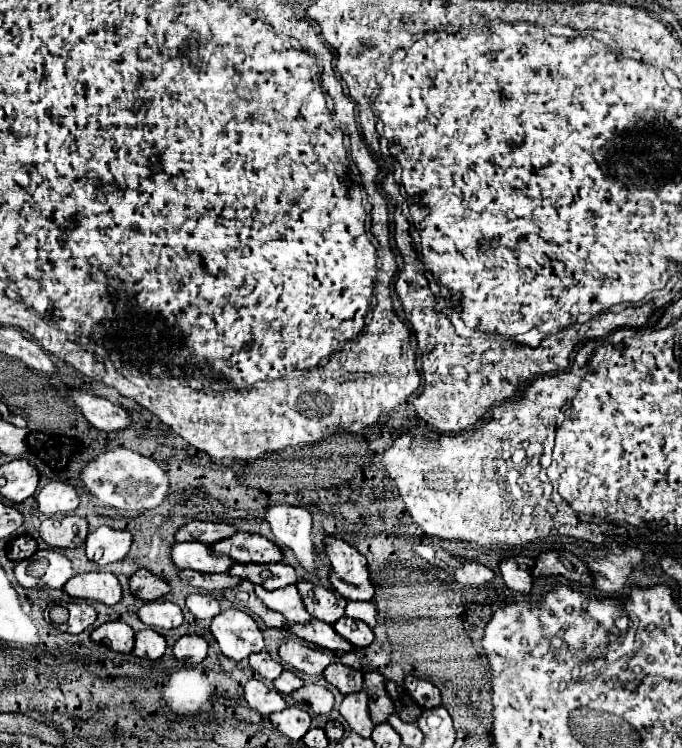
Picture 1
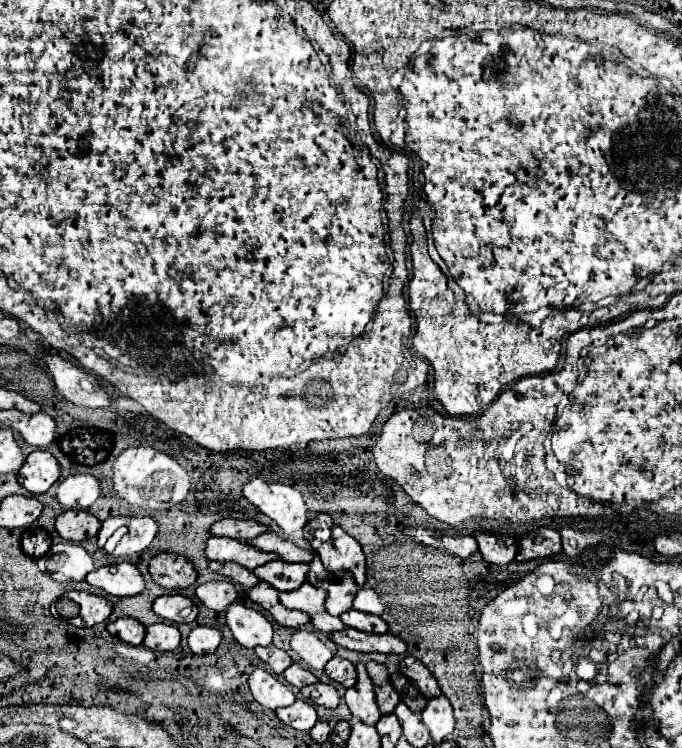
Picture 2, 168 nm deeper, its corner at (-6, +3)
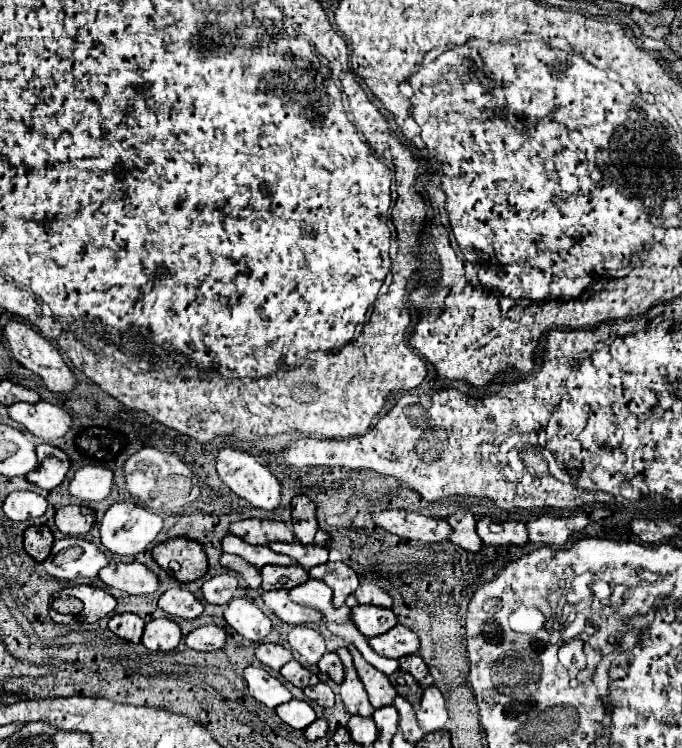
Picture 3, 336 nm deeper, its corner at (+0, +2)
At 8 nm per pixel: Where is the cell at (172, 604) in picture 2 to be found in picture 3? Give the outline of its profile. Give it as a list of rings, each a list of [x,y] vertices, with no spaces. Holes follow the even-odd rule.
[[[171,588],[161,594],[159,608],[165,610],[173,618],[193,620],[203,612],[203,602],[193,596],[193,592],[185,588]]]

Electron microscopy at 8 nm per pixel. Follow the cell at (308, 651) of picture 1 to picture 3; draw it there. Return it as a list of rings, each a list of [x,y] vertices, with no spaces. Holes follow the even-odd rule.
[[[295,626],[289,632],[289,646],[299,652],[307,664],[315,666],[319,658],[325,654],[325,640],[321,632],[309,626]]]

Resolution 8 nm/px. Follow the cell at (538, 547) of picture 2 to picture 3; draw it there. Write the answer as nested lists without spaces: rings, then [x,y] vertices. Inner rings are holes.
[[[479,518],[475,524],[475,532],[477,536],[483,540],[483,544],[491,544],[491,546],[505,546],[505,544],[515,544],[515,546],[523,546],[529,542],[527,532],[525,532],[525,524],[523,522],[501,522],[501,532],[493,534],[487,528],[487,518]]]

